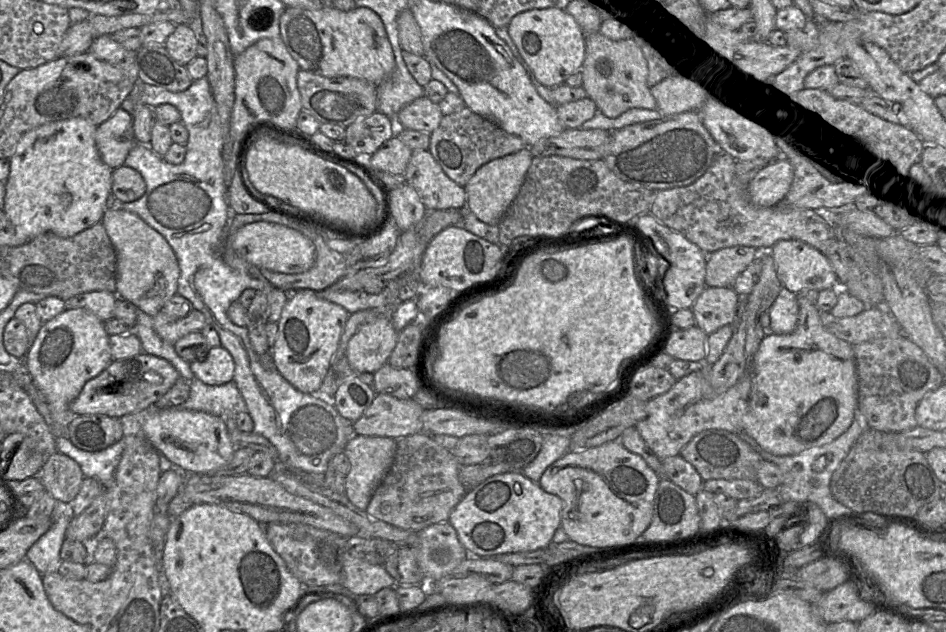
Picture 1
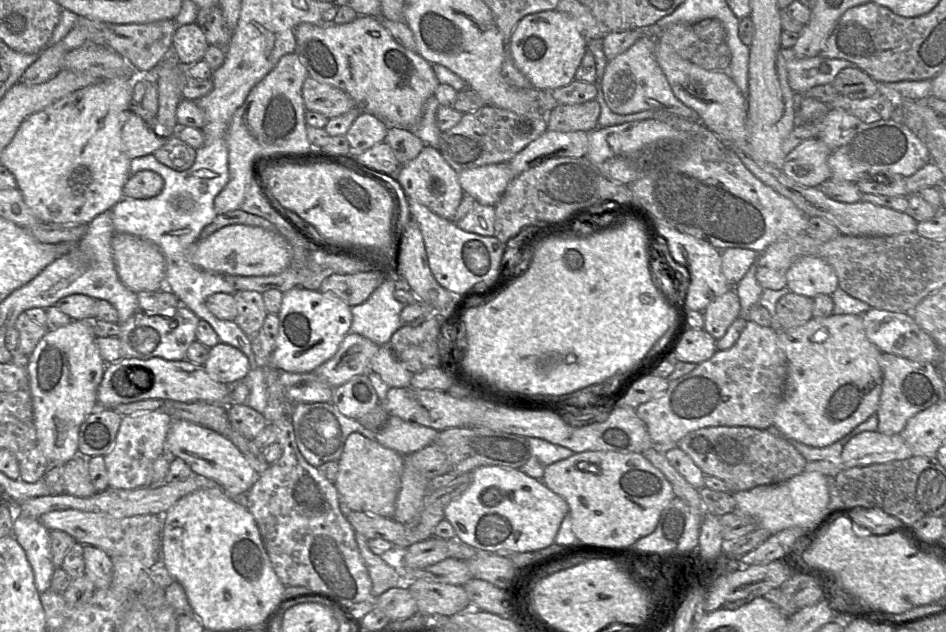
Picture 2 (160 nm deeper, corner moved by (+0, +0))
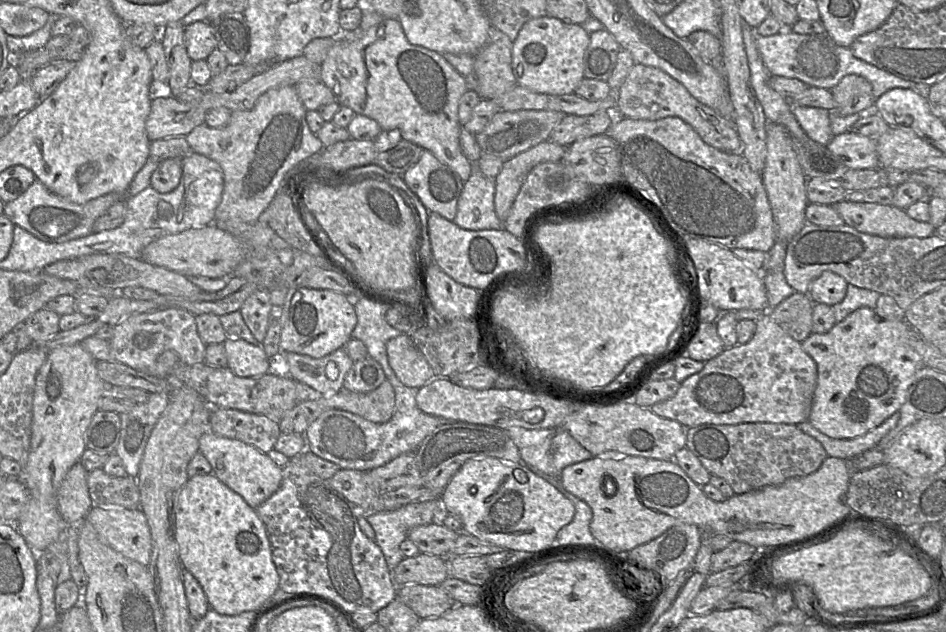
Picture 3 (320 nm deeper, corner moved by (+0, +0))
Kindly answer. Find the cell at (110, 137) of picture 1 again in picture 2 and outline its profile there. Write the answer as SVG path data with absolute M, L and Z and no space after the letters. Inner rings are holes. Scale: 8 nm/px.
M131 103L127 119L122 127L121 138L130 159L153 154L168 138L156 134L156 115Z

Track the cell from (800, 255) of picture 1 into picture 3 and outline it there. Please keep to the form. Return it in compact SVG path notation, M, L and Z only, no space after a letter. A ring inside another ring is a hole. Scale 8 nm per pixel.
M825 271L811 282L808 295L814 304L833 306L844 299L847 286L848 282L842 276Z

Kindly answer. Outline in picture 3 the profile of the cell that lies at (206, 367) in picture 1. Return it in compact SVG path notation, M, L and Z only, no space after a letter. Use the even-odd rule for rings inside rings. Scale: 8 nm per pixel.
M243 339L224 341L227 367L239 377L258 377L268 373L270 358L262 346Z

